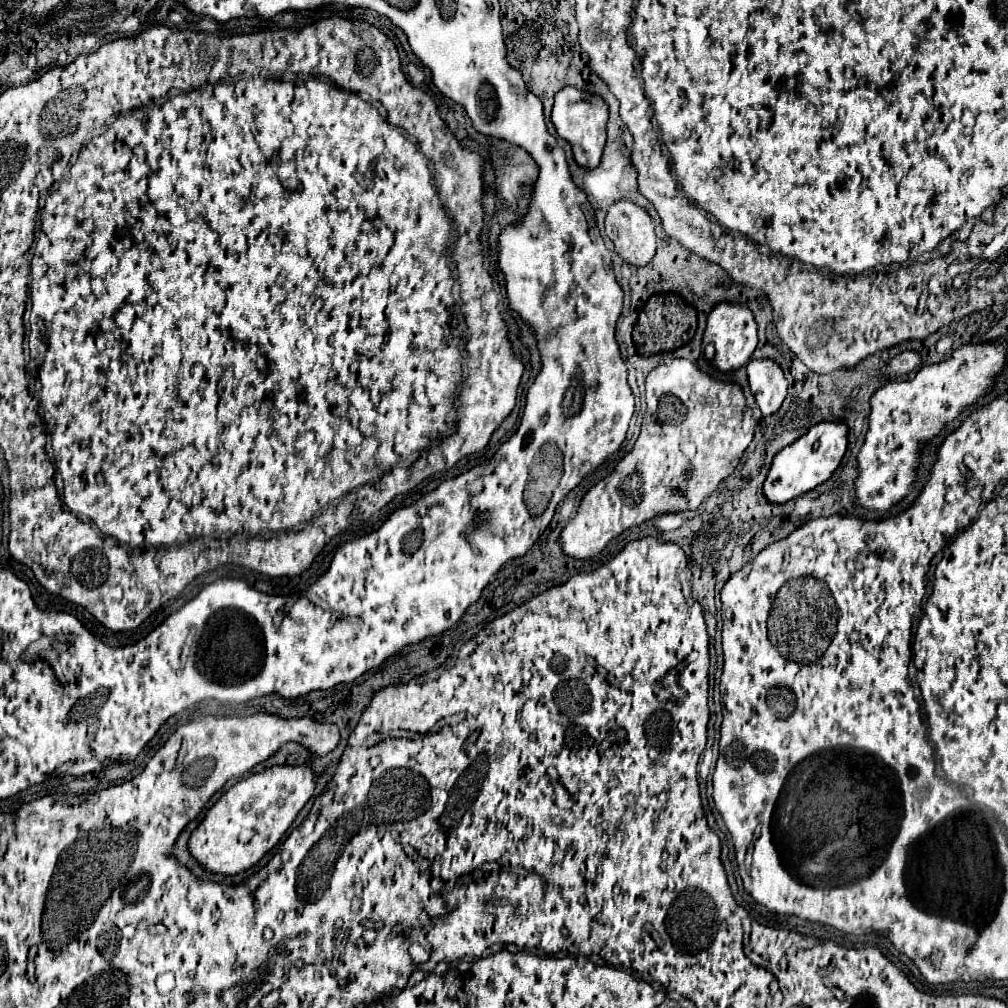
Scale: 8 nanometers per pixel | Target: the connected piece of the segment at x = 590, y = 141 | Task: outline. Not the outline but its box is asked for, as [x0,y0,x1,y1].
[551,86,609,168]

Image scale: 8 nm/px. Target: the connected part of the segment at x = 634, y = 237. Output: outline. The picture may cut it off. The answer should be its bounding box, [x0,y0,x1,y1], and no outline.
[605,200,655,266]

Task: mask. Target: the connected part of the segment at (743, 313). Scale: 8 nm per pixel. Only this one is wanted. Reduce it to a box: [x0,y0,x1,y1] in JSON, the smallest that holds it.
[703,302,757,372]

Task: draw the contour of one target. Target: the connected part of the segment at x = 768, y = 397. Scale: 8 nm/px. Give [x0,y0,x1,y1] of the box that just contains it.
[747,358,787,416]

